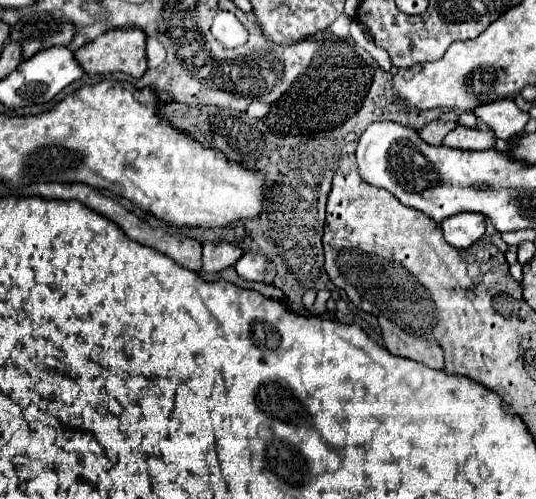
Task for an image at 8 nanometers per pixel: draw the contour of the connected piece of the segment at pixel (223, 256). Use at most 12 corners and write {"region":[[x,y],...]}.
{"region":[[235,242],[203,244],[203,270],[221,272],[243,256]]}

